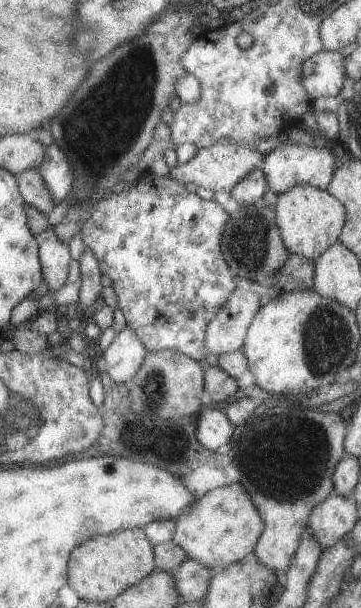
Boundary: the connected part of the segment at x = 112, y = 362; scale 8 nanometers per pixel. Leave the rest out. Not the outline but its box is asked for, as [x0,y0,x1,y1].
[103,327,148,384]

